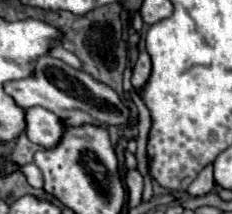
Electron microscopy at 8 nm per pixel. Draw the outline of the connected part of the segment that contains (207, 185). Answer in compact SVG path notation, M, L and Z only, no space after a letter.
M207 166L207 168L203 168L203 170L199 172L197 180L189 186L187 192L189 192L191 196L205 196L205 194L209 194L209 192L213 190L213 186L215 186L215 180L213 180L213 168Z

